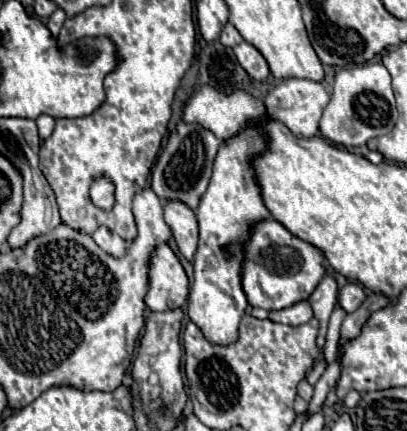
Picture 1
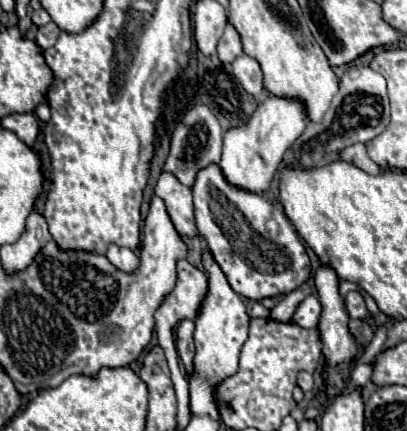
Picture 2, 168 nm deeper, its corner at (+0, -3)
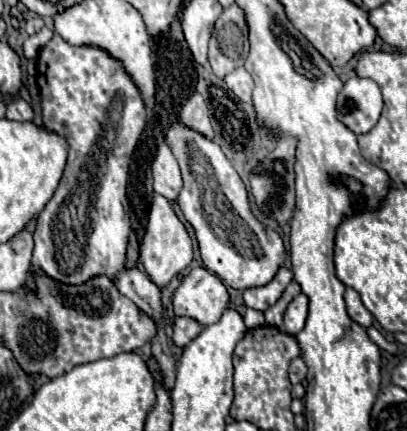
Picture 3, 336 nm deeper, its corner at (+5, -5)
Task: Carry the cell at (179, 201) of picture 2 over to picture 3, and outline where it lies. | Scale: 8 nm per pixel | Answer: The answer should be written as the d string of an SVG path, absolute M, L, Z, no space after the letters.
M160 143L156 149L152 161L152 177L154 177L154 191L174 203L182 189L182 177L178 161L166 143Z

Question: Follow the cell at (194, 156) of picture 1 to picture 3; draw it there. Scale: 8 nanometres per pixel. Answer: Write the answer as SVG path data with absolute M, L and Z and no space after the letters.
M194 93L194 95L190 95L190 97L186 99L186 103L184 103L184 107L182 107L182 113L180 113L180 119L182 119L188 127L200 131L202 135L206 135L206 137L210 137L210 139L214 137L212 125L210 125L208 107L206 107L206 101L204 101L204 97L202 97L200 93Z

